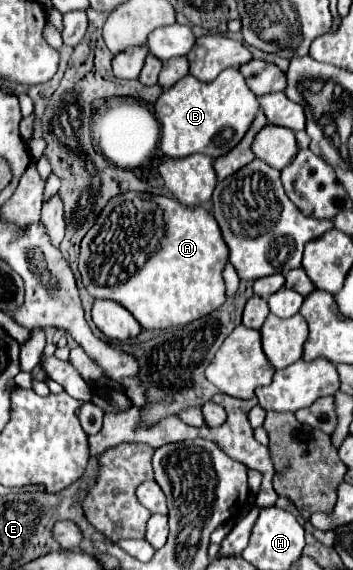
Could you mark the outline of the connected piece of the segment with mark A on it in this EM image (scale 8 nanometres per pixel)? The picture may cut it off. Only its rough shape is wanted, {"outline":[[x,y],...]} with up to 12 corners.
{"outline":[[111,198],[83,238],[93,298],[145,330],[225,302],[205,208]]}

